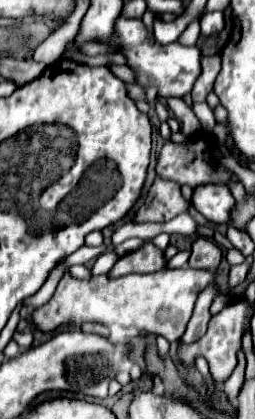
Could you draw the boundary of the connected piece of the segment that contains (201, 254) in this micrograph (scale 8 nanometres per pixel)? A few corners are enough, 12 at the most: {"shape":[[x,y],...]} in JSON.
{"shape":[[206,237],[192,245],[188,265],[216,269],[220,247]]}

